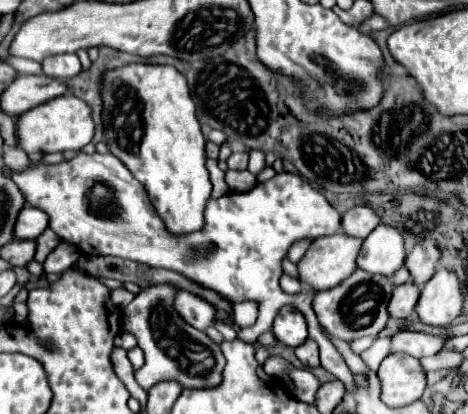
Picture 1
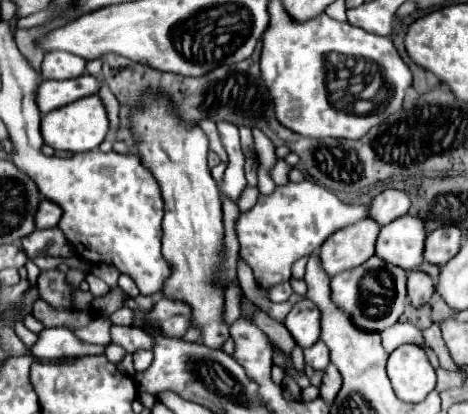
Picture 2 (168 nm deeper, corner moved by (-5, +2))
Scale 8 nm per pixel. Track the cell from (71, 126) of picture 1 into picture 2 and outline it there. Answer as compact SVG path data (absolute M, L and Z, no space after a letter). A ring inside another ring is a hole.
M97 94L85 96L81 100L75 100L73 104L61 106L61 108L51 110L49 114L41 116L43 140L45 140L45 144L49 144L55 150L71 150L71 152L95 150L103 142L107 130L109 130L107 112L105 112L105 106Z

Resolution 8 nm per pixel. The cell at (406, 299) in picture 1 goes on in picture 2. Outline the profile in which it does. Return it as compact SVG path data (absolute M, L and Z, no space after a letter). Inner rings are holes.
M409 272L409 278L407 278L407 294L409 294L409 302L413 308L421 308L423 304L427 304L435 292L433 288L433 280L423 274L423 272Z

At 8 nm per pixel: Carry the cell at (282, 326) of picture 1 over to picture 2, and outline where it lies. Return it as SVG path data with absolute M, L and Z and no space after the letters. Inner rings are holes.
M301 300L285 318L285 326L301 348L309 348L319 340L319 310L311 300Z

